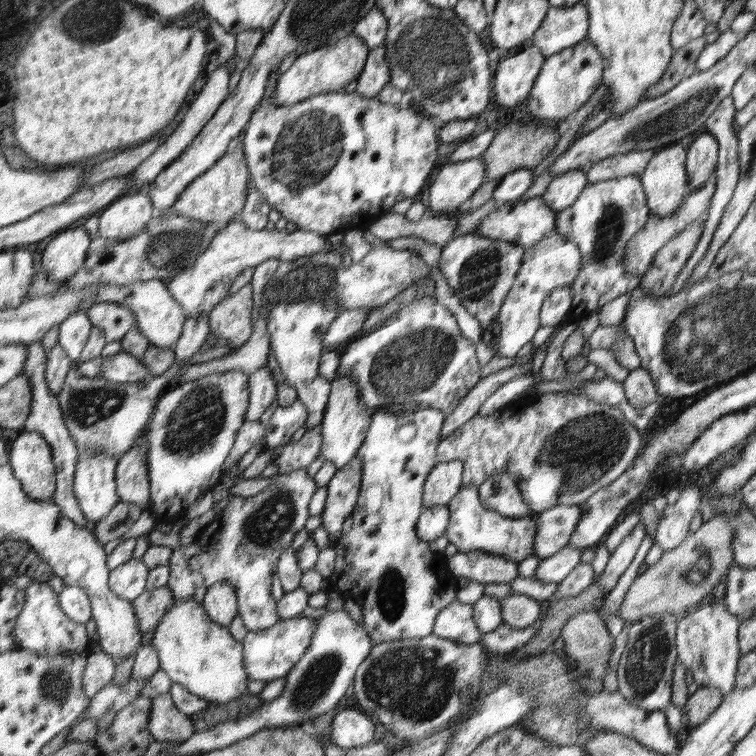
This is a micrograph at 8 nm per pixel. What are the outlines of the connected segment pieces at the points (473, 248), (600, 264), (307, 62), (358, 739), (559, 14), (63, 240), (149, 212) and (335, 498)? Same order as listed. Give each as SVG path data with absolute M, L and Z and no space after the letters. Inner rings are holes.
M476 232L455 236L442 248L443 253L437 263L458 304L465 306L483 329L492 324L502 310L503 302L506 301L526 257L526 250L519 244L506 241L499 243L496 247L495 239L486 238Z
M636 174L588 184L568 208L558 212L559 217L556 220L558 237L578 244L579 250L582 251L583 255L579 273L570 284L571 289L574 290L574 302L562 323L586 320L592 312L599 312L607 302L638 288L641 283L641 277L630 274L625 269L623 257L625 256L625 248L627 248L629 241L632 240L633 236L641 228L645 228L650 212L651 210L647 206L646 189L642 185L642 180Z
M355 34L344 37L342 41L336 41L334 45L328 45L313 50L311 53L298 55L294 64L287 72L284 72L276 82L275 105L292 106L307 98L315 97L322 93L338 92L353 81L357 81L362 74L364 62L367 62L368 45Z
M349 704L334 713L331 737L331 742L340 748L364 746L374 738L374 724L368 716L358 712L356 705Z
M581 3L572 7L551 7L546 20L530 42L546 56L560 53L570 46L578 45L590 29L590 14Z
M84 228L60 233L45 248L42 269L56 282L70 281L86 264L93 242L92 235Z
M146 190L123 194L100 214L100 237L127 241L143 232L154 216L151 195Z
M357 456L350 464L338 469L326 486L328 494L321 524L330 534L329 540L336 542L343 536L342 523L351 516L360 493L362 465L362 460Z

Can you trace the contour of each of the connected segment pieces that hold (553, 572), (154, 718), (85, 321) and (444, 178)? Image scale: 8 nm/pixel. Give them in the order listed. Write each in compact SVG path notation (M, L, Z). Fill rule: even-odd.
M566 546L552 557L539 560L534 579L542 582L559 583L571 570L581 564L582 552L583 550L580 550L580 548Z
M169 693L152 699L149 731L156 741L184 742L196 732L191 719L178 709Z
M86 311L73 314L61 326L59 343L66 349L73 361L79 361L85 346L89 343L95 324Z
M481 157L445 163L429 188L430 210L442 214L460 208L484 182L487 170Z

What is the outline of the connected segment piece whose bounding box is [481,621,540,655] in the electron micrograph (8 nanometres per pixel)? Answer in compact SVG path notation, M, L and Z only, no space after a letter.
M534 621L526 628L515 629L504 623L492 632L482 632L481 642L489 652L498 655L512 653L530 642L533 635L538 632L539 625L539 621Z

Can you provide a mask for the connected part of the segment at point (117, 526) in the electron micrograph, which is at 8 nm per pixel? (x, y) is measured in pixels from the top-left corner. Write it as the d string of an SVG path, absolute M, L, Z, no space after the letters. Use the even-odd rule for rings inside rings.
M119 501L119 504L103 520L96 523L95 534L99 542L106 545L111 540L116 540L128 532L136 520L140 518L140 513L143 510L144 508L137 504Z

